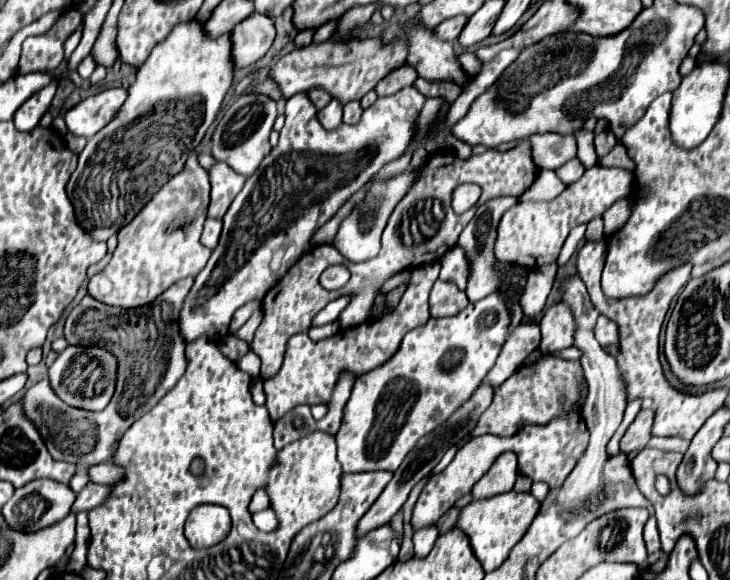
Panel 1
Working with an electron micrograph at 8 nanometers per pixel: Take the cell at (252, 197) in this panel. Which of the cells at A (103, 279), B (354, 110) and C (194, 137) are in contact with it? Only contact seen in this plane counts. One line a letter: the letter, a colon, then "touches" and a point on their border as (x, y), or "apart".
A: touches (205, 264)
B: touches (354, 123)
C: apart

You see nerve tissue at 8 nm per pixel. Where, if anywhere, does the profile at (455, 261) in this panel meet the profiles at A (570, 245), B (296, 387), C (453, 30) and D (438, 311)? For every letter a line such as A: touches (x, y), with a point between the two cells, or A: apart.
A: apart
B: touches (439, 270)
C: apart
D: touches (453, 283)

